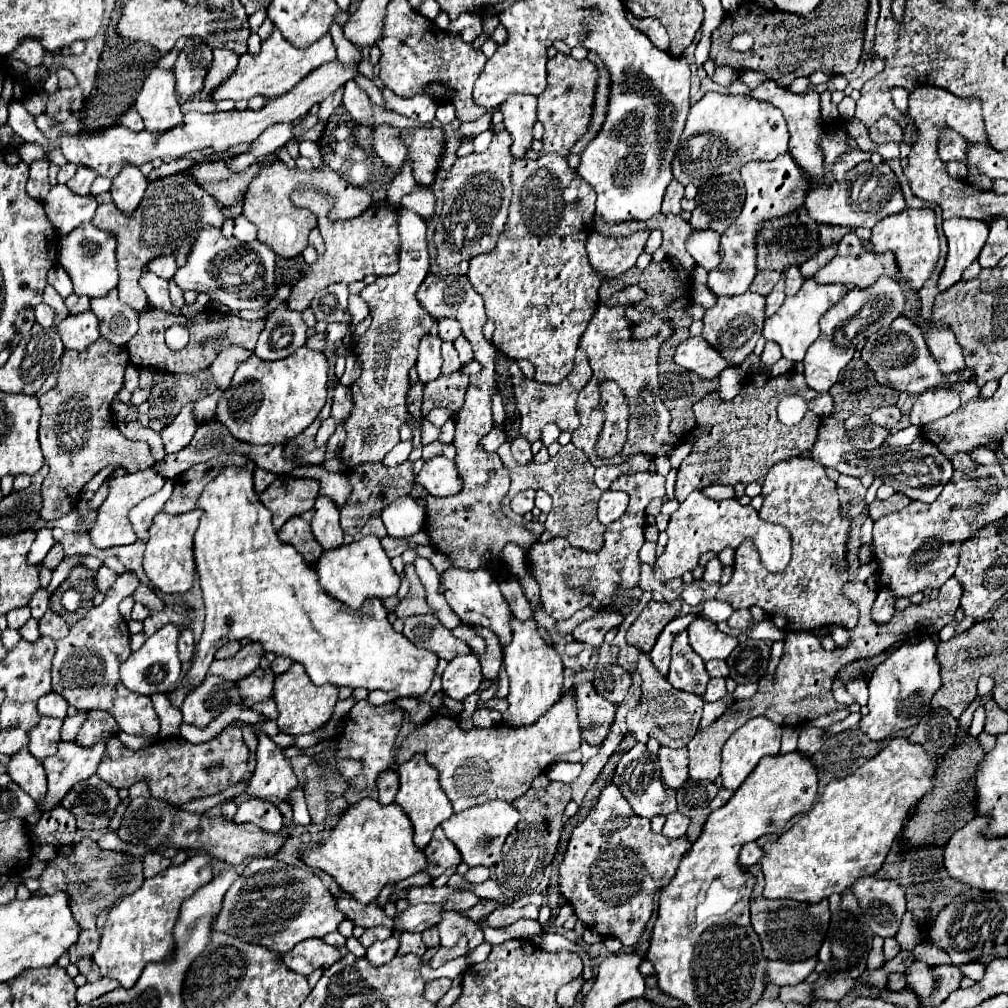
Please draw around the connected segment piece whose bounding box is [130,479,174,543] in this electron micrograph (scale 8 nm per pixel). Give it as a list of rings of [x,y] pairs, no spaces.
[[[166,479],[166,485],[158,493],[144,499],[140,505],[136,505],[130,511],[130,521],[132,521],[132,527],[134,527],[140,541],[144,541],[144,543],[148,541],[148,527],[152,523],[152,517],[162,511],[162,505],[170,499],[172,489],[174,489],[174,483],[170,479]]]

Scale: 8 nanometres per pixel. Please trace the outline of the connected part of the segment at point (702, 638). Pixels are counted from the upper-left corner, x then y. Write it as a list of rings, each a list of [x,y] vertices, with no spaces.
[[[696,617],[690,627],[688,627],[688,635],[690,635],[690,645],[692,649],[704,659],[728,659],[728,655],[734,651],[738,639],[730,637],[722,631],[718,631],[716,623]]]

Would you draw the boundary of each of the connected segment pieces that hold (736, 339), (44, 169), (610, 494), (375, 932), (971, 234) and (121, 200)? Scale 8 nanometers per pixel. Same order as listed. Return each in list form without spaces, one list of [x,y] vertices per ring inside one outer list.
[[[742,293],[736,297],[718,297],[718,303],[706,311],[704,315],[704,339],[716,349],[720,351],[720,355],[724,355],[726,359],[732,359],[736,365],[740,365],[754,349],[760,333],[762,333],[762,325],[764,325],[764,305],[766,299],[758,293]]]
[[[40,159],[30,165],[30,179],[26,185],[28,195],[36,201],[44,201],[48,191],[50,191],[50,181],[48,181],[48,161]]]
[[[604,491],[598,503],[598,519],[602,525],[610,525],[612,521],[620,519],[620,515],[624,515],[626,507],[628,507],[628,493],[624,491]]]
[[[370,927],[370,929],[366,929],[364,935],[360,937],[360,943],[362,943],[364,947],[370,947],[374,941],[384,941],[384,939],[388,939],[388,937],[392,937],[392,931],[388,931],[386,927]]]
[[[948,219],[942,223],[944,235],[948,239],[948,257],[946,265],[936,281],[938,291],[950,289],[954,283],[962,279],[964,269],[974,263],[986,243],[988,227],[980,221],[970,219]]]
[[[124,167],[124,171],[112,181],[110,193],[114,197],[114,205],[124,215],[132,215],[140,205],[146,187],[148,187],[148,179],[140,173],[138,167]]]

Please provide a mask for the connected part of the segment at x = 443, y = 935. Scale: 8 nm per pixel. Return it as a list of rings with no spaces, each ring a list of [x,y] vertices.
[[[456,911],[444,913],[444,919],[440,921],[438,931],[440,931],[440,941],[444,947],[454,947],[460,941],[460,937],[468,937],[467,953],[484,941],[484,933],[480,925]]]

